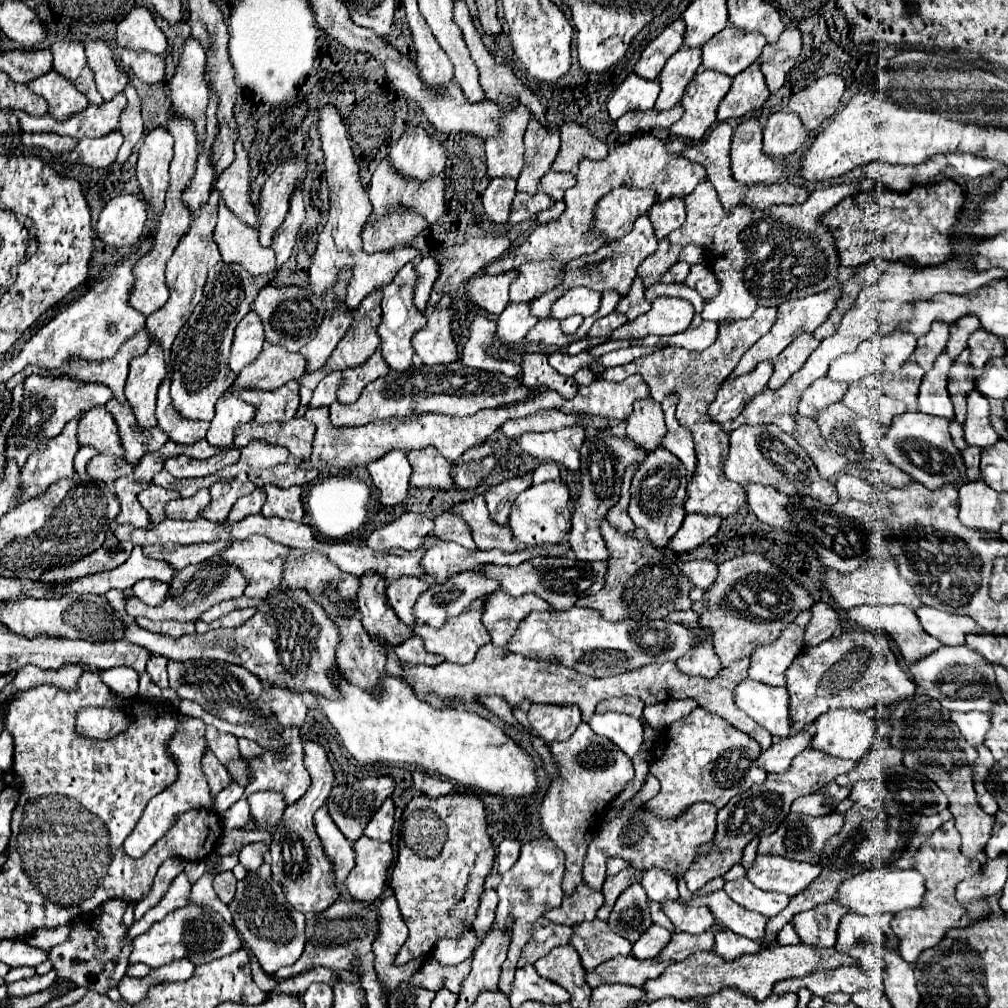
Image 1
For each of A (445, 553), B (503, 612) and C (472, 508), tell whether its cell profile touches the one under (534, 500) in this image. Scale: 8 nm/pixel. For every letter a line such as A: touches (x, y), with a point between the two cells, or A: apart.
A: touches (542, 546)
B: apart
C: touches (515, 536)

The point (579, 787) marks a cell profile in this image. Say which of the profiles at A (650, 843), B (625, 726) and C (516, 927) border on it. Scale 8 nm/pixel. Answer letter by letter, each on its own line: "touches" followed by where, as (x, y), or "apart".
A: touches (587, 848)
B: touches (610, 740)
C: touches (564, 861)

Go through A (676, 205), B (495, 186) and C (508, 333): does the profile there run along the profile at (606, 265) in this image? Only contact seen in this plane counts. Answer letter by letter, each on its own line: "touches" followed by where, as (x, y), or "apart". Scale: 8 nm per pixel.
A: touches (653, 227)
B: apart
C: touches (531, 311)

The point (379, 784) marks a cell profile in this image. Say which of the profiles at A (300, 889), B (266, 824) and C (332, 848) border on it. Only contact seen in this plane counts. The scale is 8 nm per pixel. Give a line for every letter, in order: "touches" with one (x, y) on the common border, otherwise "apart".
A: touches (328, 795)
B: apart
C: touches (336, 825)

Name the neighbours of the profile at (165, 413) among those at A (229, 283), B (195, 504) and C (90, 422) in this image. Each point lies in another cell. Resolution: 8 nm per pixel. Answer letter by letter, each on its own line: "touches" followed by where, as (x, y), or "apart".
A: touches (175, 409)
B: apart
C: apart

